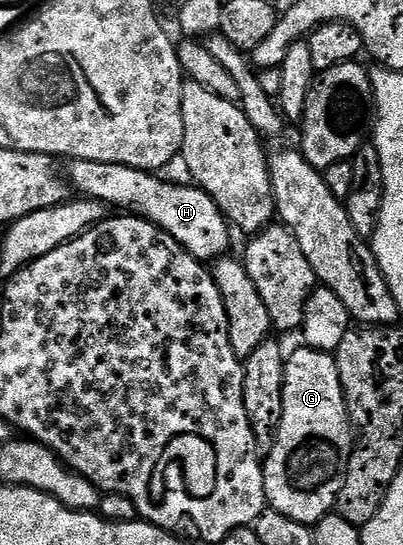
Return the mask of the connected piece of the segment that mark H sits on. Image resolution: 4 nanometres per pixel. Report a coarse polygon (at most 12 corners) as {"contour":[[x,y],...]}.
{"contour":[[71,160],[79,197],[149,220],[197,260],[230,250],[203,188],[108,162]]}

